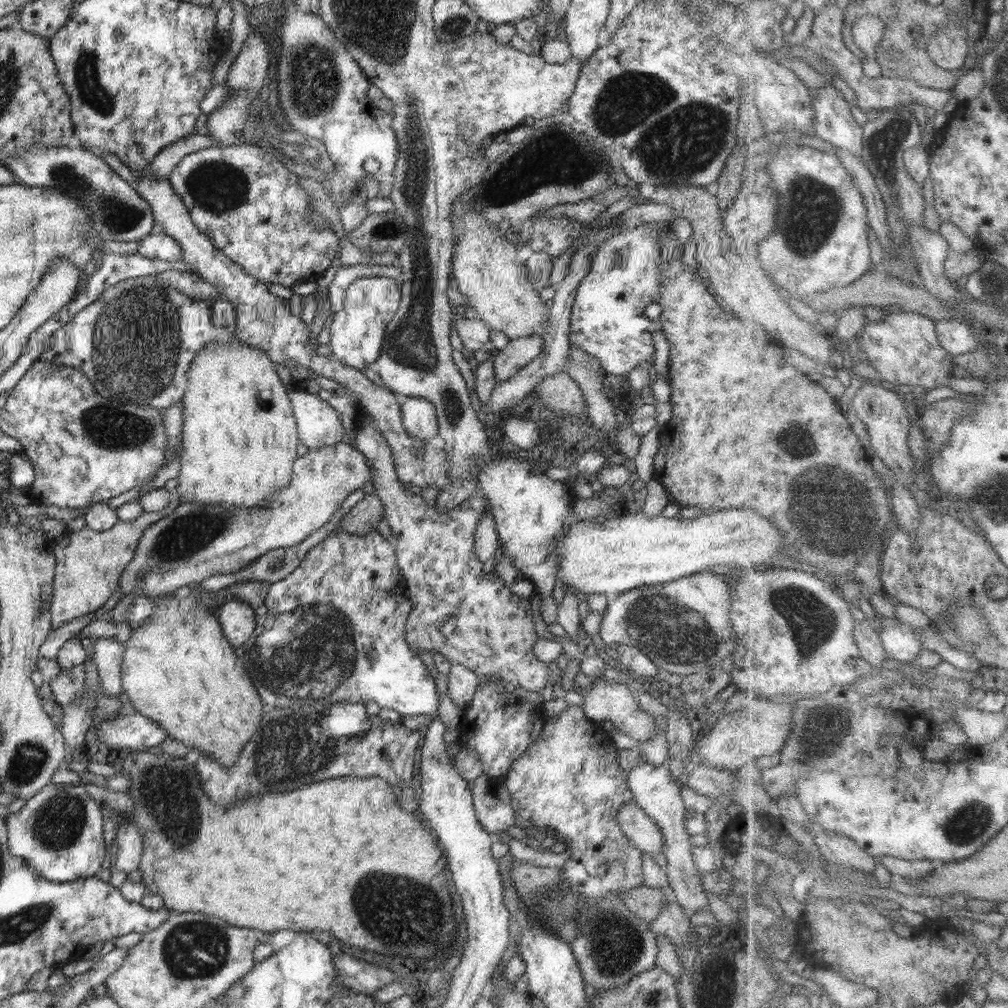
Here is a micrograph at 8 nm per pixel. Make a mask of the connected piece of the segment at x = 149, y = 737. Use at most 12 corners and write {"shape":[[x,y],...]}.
{"shape":[[139,713],[102,722],[96,740],[116,750],[152,748],[168,739]]}

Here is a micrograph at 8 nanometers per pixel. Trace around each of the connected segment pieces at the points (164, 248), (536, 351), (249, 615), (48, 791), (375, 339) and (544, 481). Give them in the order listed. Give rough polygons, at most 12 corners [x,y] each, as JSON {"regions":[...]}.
{"regions":[[[160,230],[146,235],[136,254],[175,266],[178,242]],[[539,334],[509,340],[493,355],[496,383],[543,351]],[[240,599],[216,610],[224,636],[244,646],[258,628],[255,609]],[[50,783],[5,818],[10,854],[47,881],[90,878],[101,803]],[[392,278],[354,280],[332,314],[330,352],[363,371],[402,301]],[[500,457],[477,470],[500,547],[547,597],[569,486]]]}

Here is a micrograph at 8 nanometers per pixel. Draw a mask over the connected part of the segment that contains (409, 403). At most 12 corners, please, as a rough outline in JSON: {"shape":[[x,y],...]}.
{"shape":[[420,397],[401,406],[406,430],[421,441],[438,434],[435,406]]}

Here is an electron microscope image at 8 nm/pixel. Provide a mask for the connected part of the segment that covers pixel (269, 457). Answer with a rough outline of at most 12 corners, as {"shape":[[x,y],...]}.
{"shape":[[211,342],[181,398],[182,503],[256,507],[298,458],[265,351]]}

